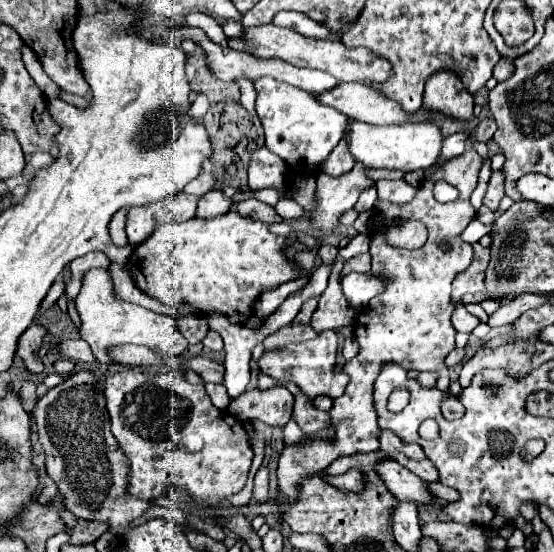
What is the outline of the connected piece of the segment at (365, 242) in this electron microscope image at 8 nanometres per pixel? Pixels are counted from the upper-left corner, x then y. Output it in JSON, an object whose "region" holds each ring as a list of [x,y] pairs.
{"region":[[[357,234],[345,248],[341,248],[341,258],[353,258],[357,254],[363,254],[369,250],[369,236],[367,234]]]}

